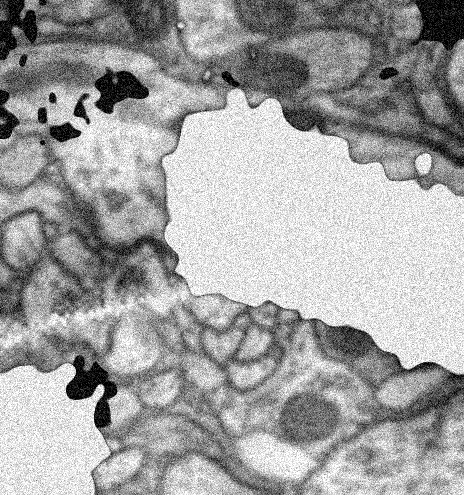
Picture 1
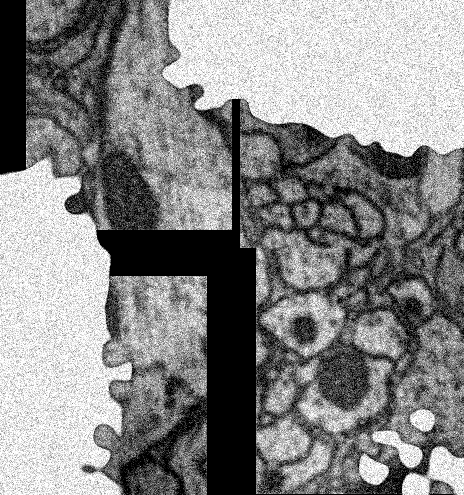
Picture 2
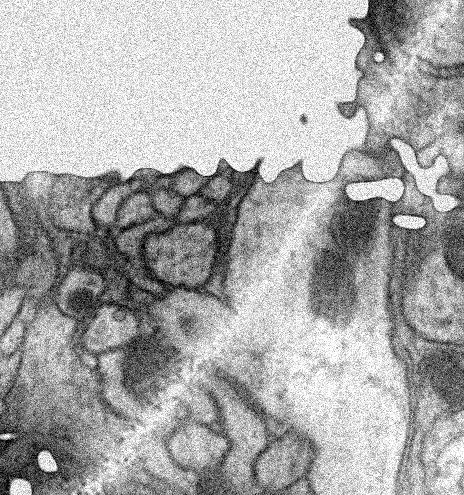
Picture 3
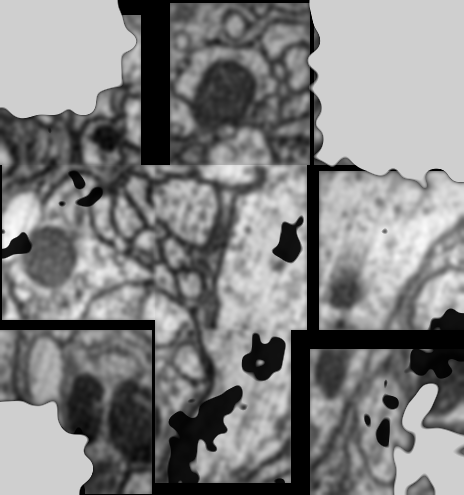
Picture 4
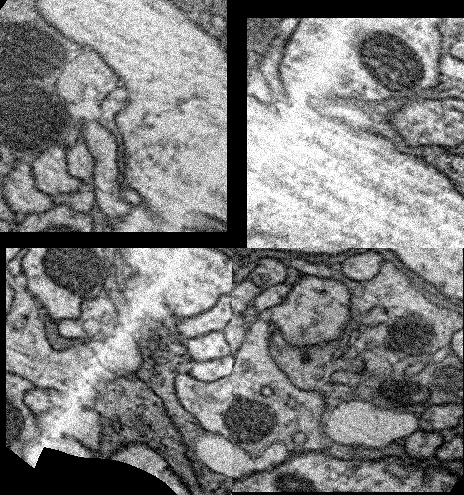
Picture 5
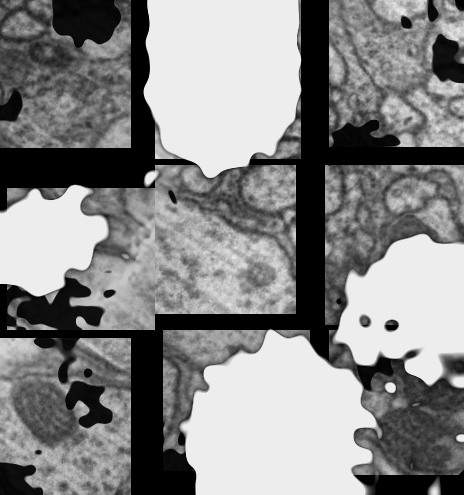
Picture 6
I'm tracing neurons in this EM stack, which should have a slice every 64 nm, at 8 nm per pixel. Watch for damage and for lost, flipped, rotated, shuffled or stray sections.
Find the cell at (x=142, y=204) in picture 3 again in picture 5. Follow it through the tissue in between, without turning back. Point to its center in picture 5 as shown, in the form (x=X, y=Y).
(x=214, y=346)

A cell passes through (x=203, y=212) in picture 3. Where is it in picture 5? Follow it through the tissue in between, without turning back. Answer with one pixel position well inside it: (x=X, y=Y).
(x=241, y=295)

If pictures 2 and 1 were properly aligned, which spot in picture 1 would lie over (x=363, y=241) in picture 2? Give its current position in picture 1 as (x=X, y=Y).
(x=227, y=367)

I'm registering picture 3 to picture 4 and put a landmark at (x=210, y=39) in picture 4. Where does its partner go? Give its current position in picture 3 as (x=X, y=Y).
(x=110, y=413)

